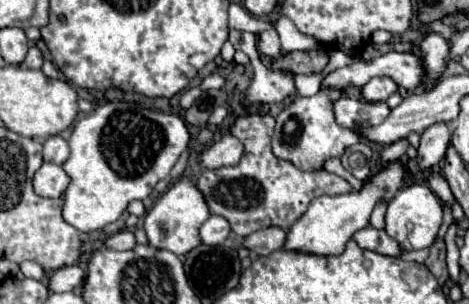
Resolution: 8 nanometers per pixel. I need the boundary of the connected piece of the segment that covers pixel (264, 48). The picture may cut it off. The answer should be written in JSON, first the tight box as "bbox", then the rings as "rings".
{"bbox":[258,29,280,57],"rings":[[[268,29],[268,31],[262,31],[258,35],[258,51],[266,57],[280,55],[280,37],[278,37],[276,29]]]}

